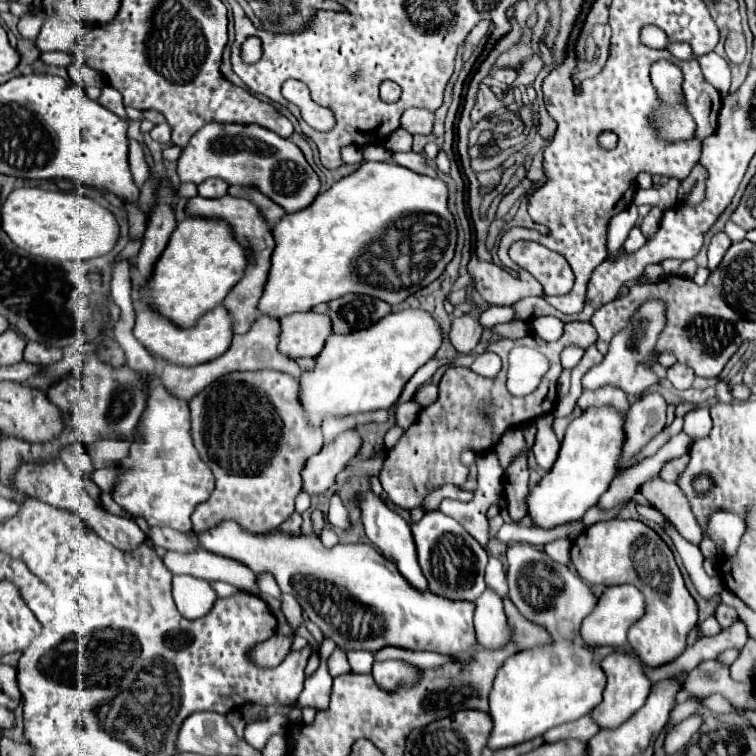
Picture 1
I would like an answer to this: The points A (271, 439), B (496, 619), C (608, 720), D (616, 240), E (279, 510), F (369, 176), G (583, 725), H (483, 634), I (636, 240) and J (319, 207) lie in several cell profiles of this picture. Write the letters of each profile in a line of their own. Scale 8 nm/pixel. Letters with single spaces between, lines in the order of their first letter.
A E
B H
C
D
F J
G
I

